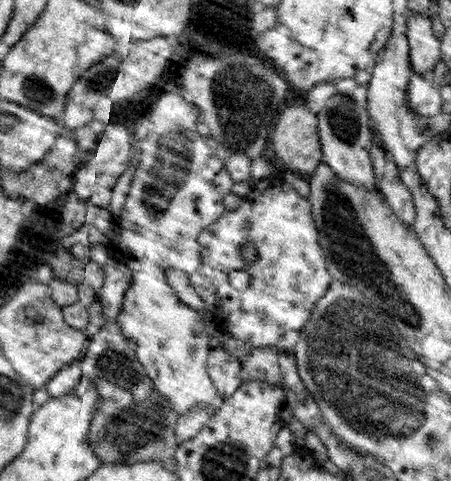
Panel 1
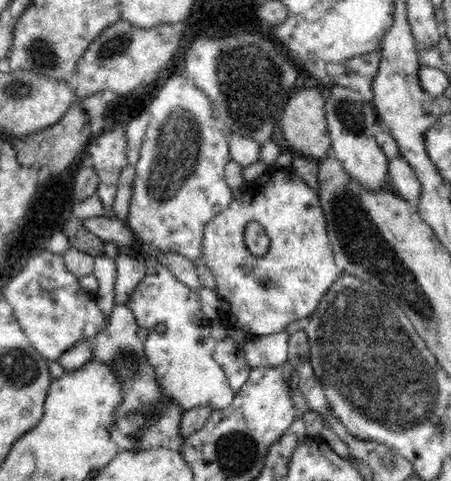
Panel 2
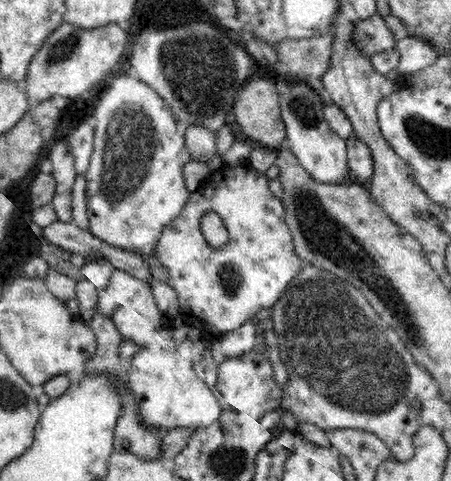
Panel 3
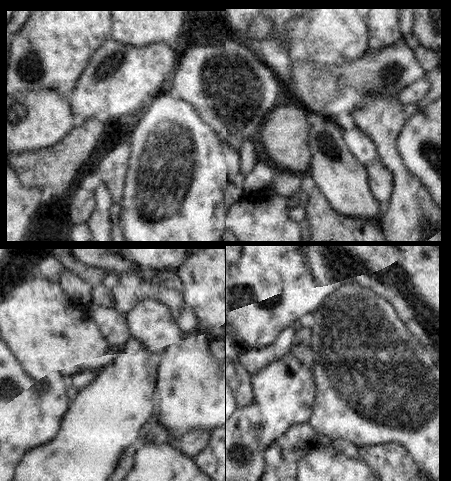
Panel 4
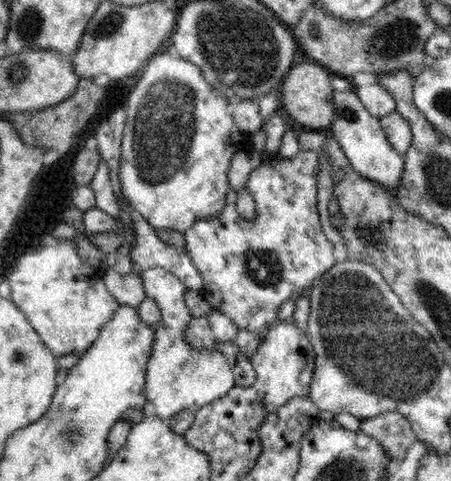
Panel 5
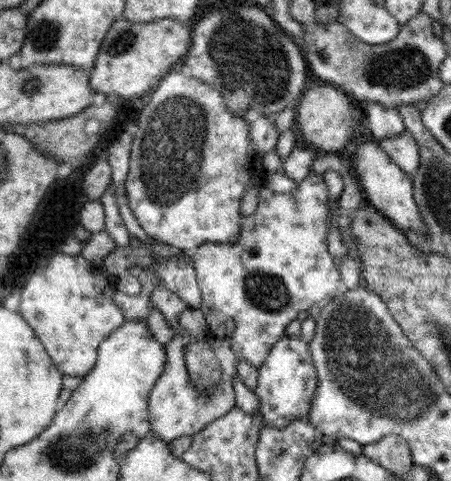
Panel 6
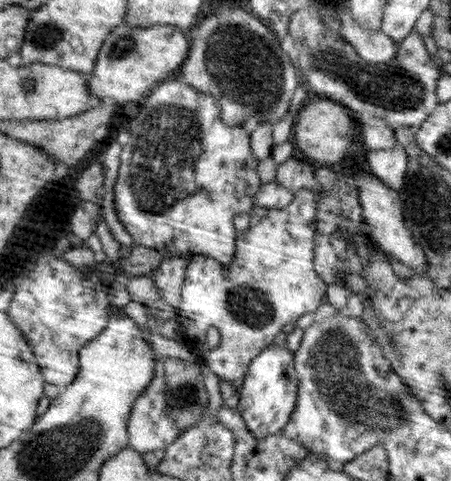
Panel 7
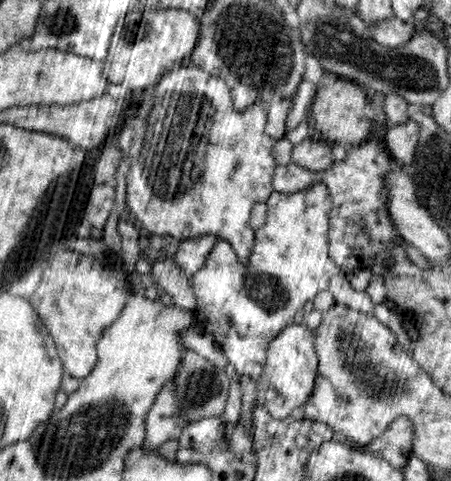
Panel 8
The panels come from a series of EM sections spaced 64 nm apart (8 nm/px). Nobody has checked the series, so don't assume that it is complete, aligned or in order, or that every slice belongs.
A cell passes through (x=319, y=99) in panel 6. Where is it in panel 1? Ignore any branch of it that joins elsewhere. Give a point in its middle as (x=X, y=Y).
(x=297, y=140)

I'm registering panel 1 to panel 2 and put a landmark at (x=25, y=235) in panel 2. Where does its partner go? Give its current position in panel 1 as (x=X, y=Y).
(x=15, y=263)

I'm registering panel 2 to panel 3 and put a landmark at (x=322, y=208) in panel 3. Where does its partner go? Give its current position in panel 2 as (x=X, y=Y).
(x=366, y=220)

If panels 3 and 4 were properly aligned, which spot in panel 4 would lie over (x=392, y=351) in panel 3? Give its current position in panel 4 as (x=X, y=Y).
(x=426, y=368)

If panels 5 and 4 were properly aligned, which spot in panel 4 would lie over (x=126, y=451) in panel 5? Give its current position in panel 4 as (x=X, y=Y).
(x=136, y=473)

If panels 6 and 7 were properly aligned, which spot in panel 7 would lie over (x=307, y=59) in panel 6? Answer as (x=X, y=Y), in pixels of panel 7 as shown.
(x=300, y=75)

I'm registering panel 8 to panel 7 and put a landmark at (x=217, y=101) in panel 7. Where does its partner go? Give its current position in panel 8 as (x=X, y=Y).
(x=227, y=86)

